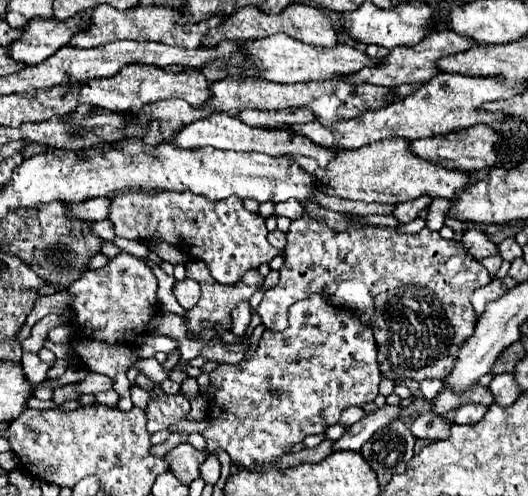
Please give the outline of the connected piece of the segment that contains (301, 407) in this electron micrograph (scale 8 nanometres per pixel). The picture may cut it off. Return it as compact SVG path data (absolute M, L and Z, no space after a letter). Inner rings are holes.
M312 294L306 300L294 302L292 308L288 310L288 328L282 332L272 332L266 330L256 346L256 352L252 358L242 360L238 364L220 364L214 372L210 372L210 386L214 386L214 400L210 400L208 404L208 422L210 428L206 432L202 432L204 440L206 440L206 452L208 454L216 454L216 450L224 450L230 454L230 460L234 466L244 468L244 470L254 470L254 468L264 468L274 464L278 458L282 458L294 444L302 442L306 436L310 434L322 434L326 428L338 424L340 414L350 408L350 406L362 406L366 402L372 402L378 396L378 384L380 384L380 370L378 370L378 362L376 362L376 340L374 340L374 332L372 326L362 322L358 316L354 316L350 310L346 308L338 308L330 302L326 302L320 294Z

